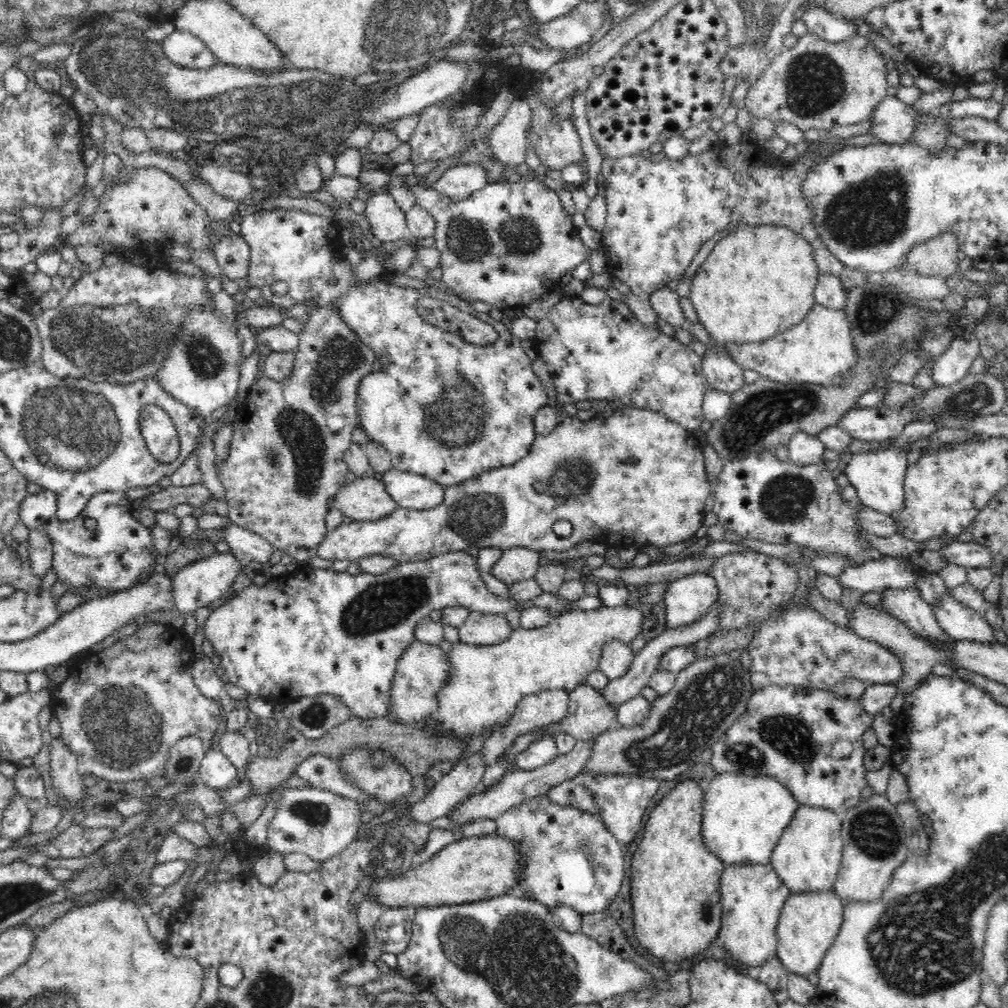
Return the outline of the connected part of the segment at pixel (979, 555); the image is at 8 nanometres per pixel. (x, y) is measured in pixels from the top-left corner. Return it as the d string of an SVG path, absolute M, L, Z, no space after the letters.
M956 540L944 544L939 552L949 563L966 566L968 569L976 567L991 568L993 564L991 550L974 541Z

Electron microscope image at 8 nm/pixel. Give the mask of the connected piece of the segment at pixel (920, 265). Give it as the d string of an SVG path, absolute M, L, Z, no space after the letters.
M938 234L937 238L917 244L910 250L906 258L907 269L922 276L947 278L957 270L958 251L958 239L955 234Z

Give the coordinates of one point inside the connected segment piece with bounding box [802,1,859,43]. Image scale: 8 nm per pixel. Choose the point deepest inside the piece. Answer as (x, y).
(824, 25)

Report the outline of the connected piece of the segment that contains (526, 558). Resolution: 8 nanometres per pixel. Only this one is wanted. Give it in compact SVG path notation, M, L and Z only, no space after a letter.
M512 547L503 551L500 560L490 572L492 576L510 585L534 577L539 566L538 551L526 547Z

